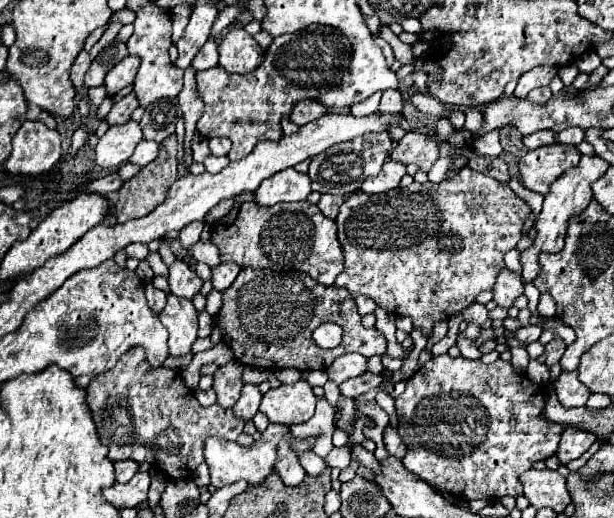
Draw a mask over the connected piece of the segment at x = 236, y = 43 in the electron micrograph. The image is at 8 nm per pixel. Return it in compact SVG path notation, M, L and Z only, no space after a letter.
M233 28L219 44L219 66L229 74L249 74L263 60L261 46L243 28Z

